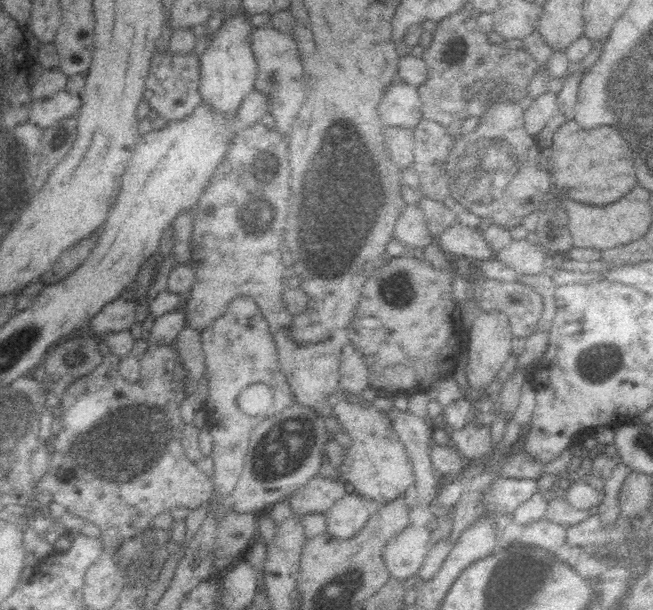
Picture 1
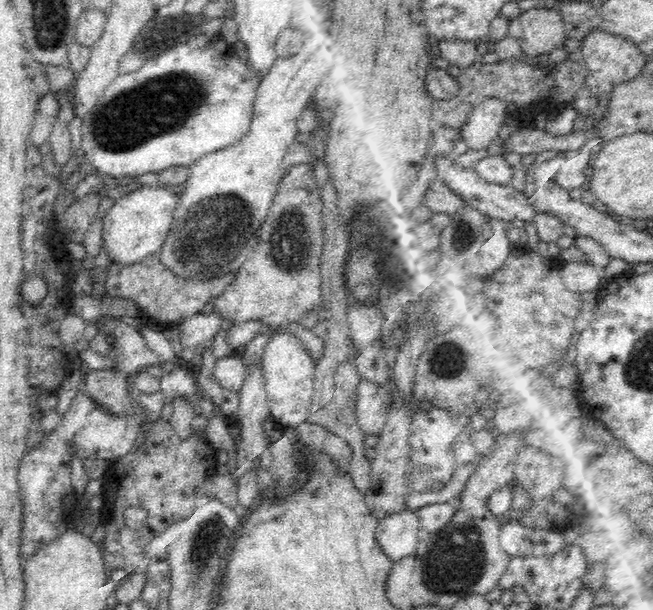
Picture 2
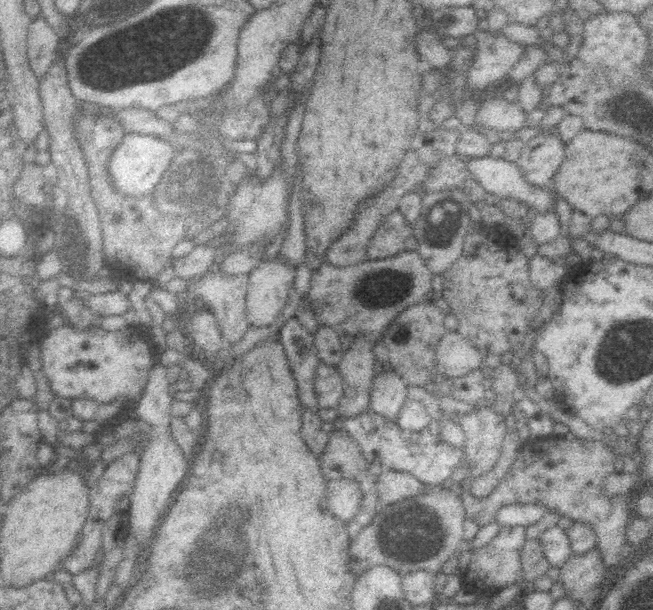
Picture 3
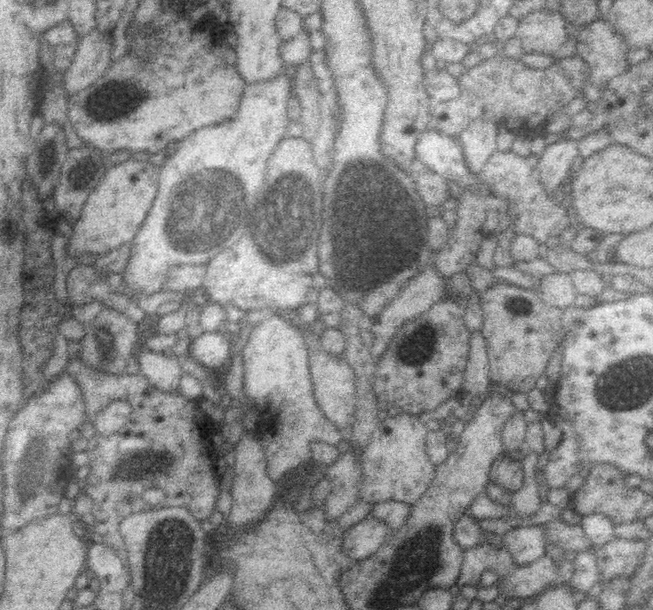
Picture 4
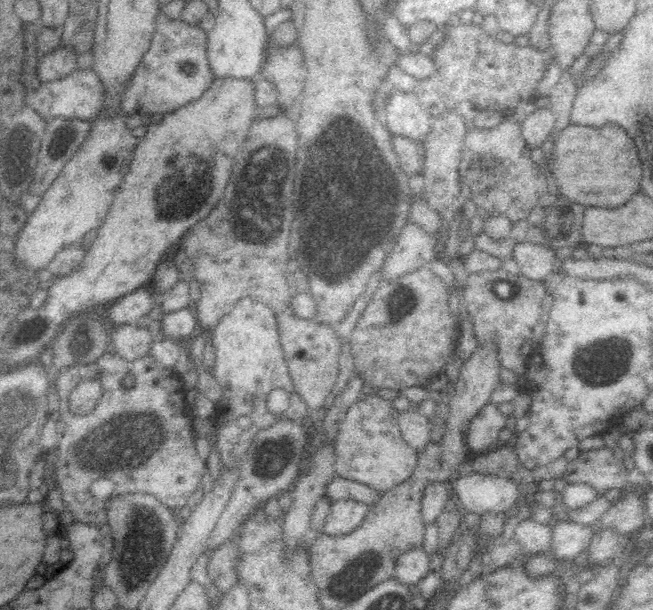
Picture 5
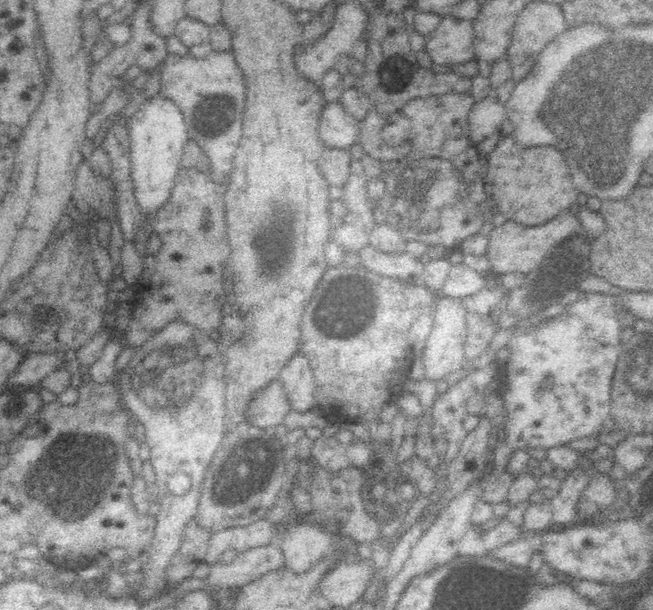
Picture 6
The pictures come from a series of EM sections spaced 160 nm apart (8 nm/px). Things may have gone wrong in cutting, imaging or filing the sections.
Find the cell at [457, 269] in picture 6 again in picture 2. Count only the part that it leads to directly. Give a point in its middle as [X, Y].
[580, 277]

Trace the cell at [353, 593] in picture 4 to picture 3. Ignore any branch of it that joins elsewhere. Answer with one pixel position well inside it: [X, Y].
[420, 534]

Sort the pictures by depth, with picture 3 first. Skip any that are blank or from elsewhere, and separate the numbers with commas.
3, 2, 4, 5, 1, 6

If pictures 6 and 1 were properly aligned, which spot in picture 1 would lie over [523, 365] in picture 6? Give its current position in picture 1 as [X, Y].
[576, 343]

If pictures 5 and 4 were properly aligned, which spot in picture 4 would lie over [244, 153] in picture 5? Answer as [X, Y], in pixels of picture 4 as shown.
[264, 178]

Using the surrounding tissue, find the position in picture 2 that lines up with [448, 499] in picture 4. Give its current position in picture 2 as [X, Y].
[479, 502]

